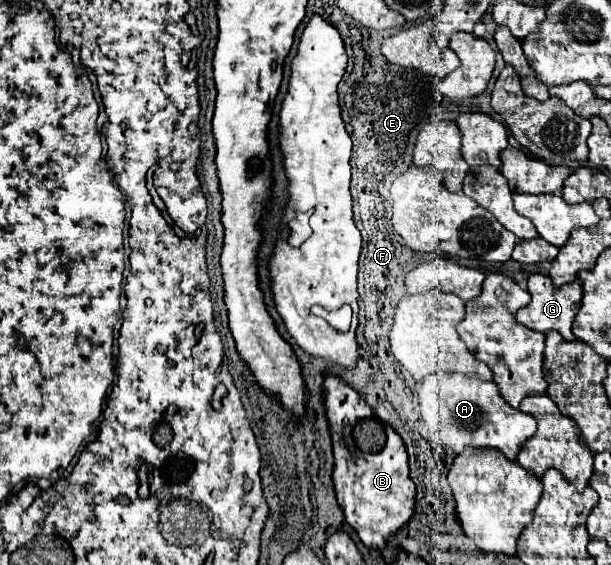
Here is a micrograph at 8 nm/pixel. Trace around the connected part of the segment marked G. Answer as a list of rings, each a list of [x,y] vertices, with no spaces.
[[[532,274],[528,278],[528,292],[532,296],[532,302],[526,306],[526,308],[520,308],[518,314],[516,314],[516,320],[530,328],[530,330],[536,330],[536,332],[550,332],[550,330],[556,330],[562,334],[562,338],[566,342],[572,342],[576,340],[574,334],[572,334],[572,322],[574,322],[574,316],[578,312],[578,304],[582,300],[582,288],[578,284],[566,284],[562,288],[554,288],[550,284],[550,276],[544,276],[544,274]]]

